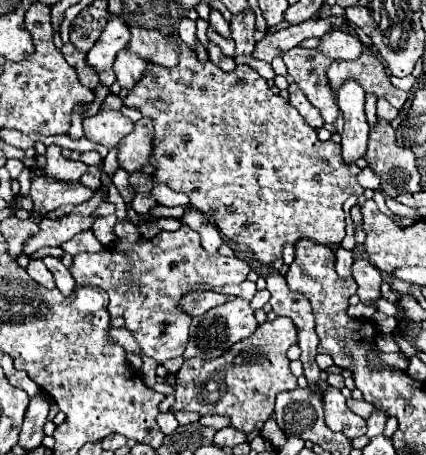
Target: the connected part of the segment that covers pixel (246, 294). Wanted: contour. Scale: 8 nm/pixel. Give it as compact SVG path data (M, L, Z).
M244 280L242 284L236 284L236 286L228 286L228 288L218 288L216 292L226 292L226 294L234 294L234 296L240 296L244 300L252 300L254 294L256 294L256 282L250 282L250 280Z

